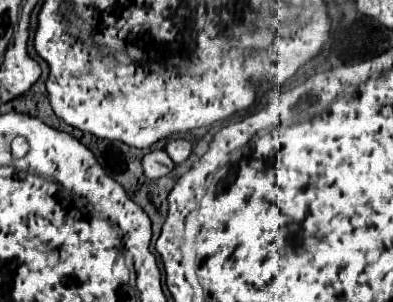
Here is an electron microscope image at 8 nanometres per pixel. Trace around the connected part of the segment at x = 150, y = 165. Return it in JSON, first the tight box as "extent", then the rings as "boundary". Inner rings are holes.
{"extent":[141,150,175,180],"boundary":[[[153,150],[153,152],[145,154],[143,160],[141,160],[141,164],[143,164],[143,174],[147,178],[151,178],[151,180],[157,180],[157,178],[165,176],[175,166],[173,160],[167,156],[165,150]]]}

